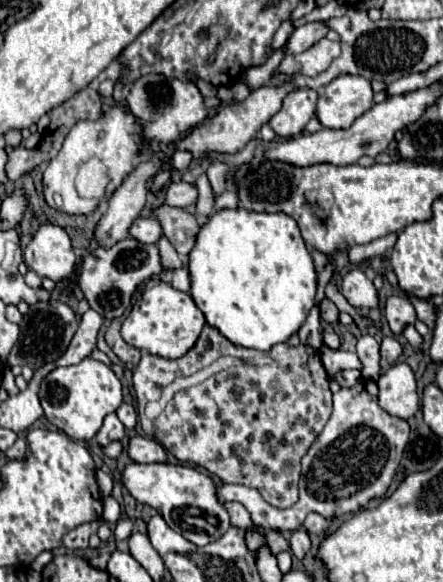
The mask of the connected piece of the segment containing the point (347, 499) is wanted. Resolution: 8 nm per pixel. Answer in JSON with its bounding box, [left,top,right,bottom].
[218,379,408,531]

